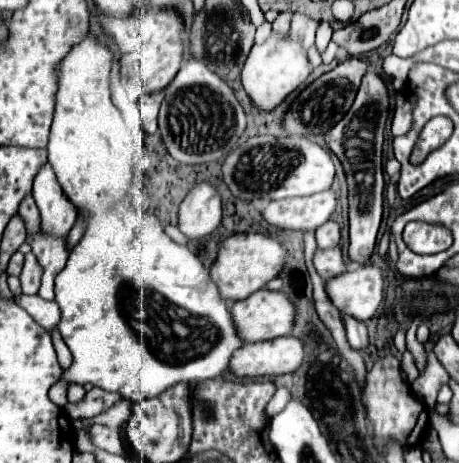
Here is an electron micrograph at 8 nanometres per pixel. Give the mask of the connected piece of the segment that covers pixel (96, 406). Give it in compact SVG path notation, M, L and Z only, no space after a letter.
M94 388L90 392L86 392L86 396L82 398L82 402L78 404L66 404L64 406L64 412L72 418L72 420L78 420L78 418L94 418L98 414L108 410L110 406L121 399L118 393L106 392L102 388Z

